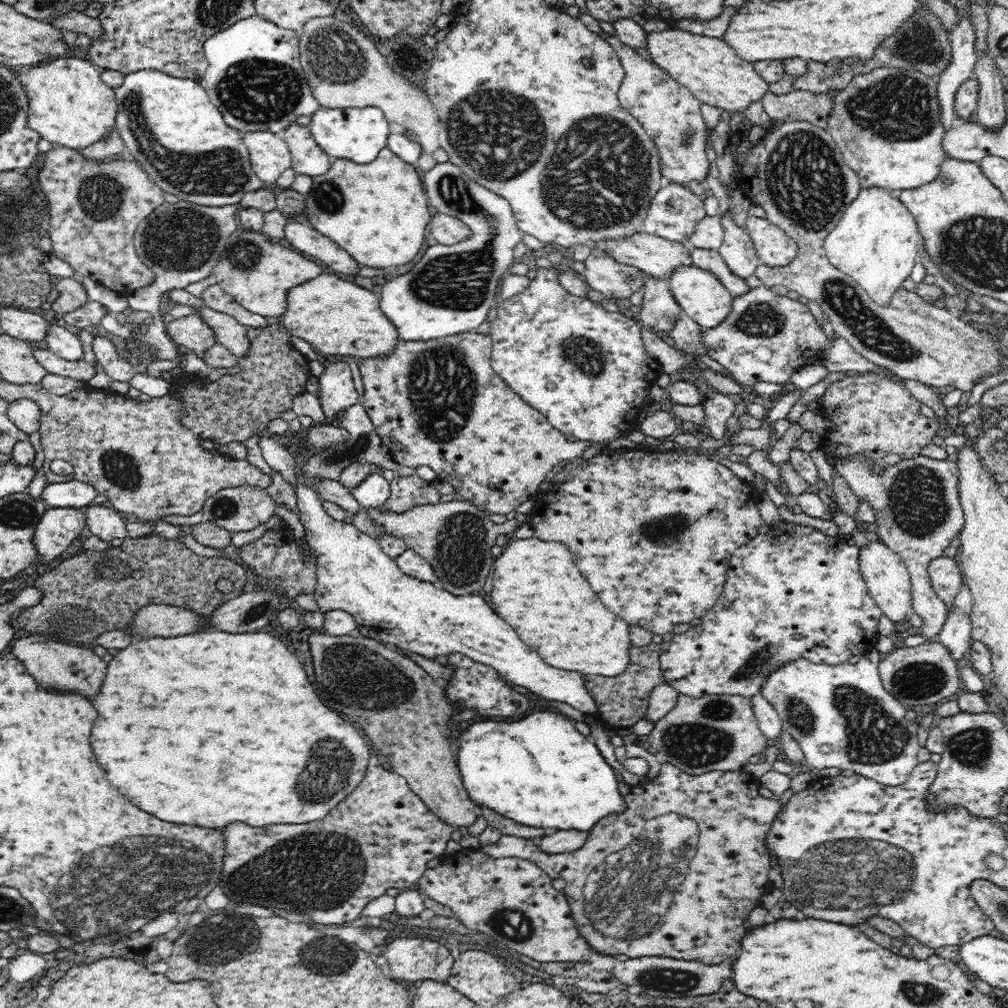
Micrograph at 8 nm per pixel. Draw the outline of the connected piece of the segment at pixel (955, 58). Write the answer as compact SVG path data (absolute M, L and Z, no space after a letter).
M969 5L965 9L965 17L956 26L951 35L952 58L947 68L936 78L938 105L940 105L940 122L948 132L956 120L954 102L958 88L971 80L976 63L976 35L969 23Z

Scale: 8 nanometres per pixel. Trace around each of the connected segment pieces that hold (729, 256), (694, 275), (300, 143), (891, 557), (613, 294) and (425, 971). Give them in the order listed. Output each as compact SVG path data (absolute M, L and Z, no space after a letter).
M722 216L724 242L717 248L727 269L736 277L748 280L754 274L760 260L750 235L731 218Z
M680 265L673 268L666 279L672 296L682 312L702 328L712 328L724 321L724 318L730 314L734 296L712 272L694 265Z
M294 122L280 135L289 146L291 168L297 175L314 178L330 171L333 159L314 142L307 126Z
M872 538L872 545L861 549L860 571L866 582L869 594L883 612L883 616L889 618L896 626L913 612L911 577L907 566L890 548L886 547L882 540Z
M595 249L586 259L582 274L591 290L598 290L611 300L629 298L640 290L646 279L637 268L624 266L605 252Z
M400 938L392 944L385 944L381 954L388 961L392 978L444 983L454 962L448 950L451 950L449 946L429 939Z

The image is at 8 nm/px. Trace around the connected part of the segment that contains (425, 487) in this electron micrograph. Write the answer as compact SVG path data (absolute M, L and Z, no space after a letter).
M396 474L389 481L388 498L379 506L380 513L403 514L422 506L422 504L438 504L438 490L418 475L404 477Z

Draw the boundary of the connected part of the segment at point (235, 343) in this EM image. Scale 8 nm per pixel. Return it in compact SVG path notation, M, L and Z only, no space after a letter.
M208 308L196 310L201 318L214 329L216 340L227 348L237 359L246 358L250 352L250 337L246 332L246 325L240 324L228 314L220 313Z

